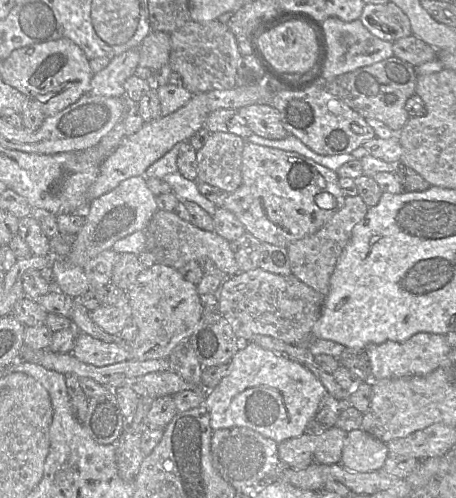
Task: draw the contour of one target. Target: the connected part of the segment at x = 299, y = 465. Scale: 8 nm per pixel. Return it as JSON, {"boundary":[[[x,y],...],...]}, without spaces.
{"boundary":[[[334,426],[319,435],[304,433],[280,442],[280,462],[295,470],[302,470],[312,464],[339,464],[347,433]]]}

